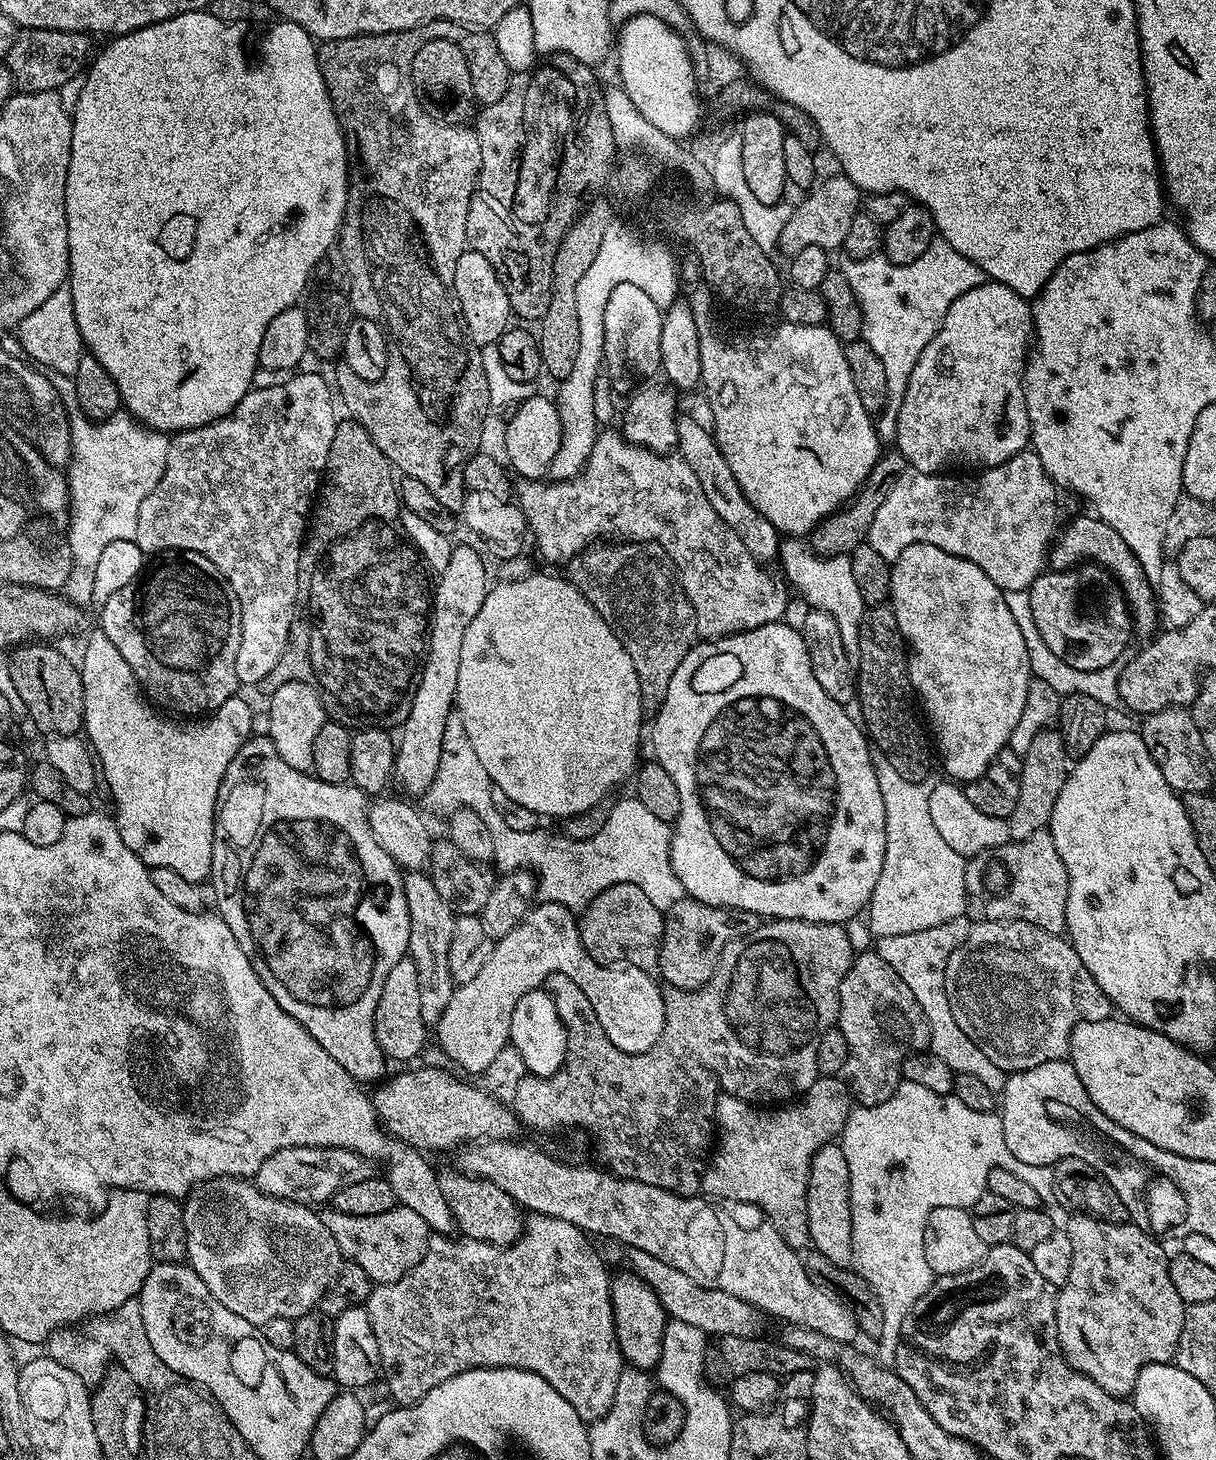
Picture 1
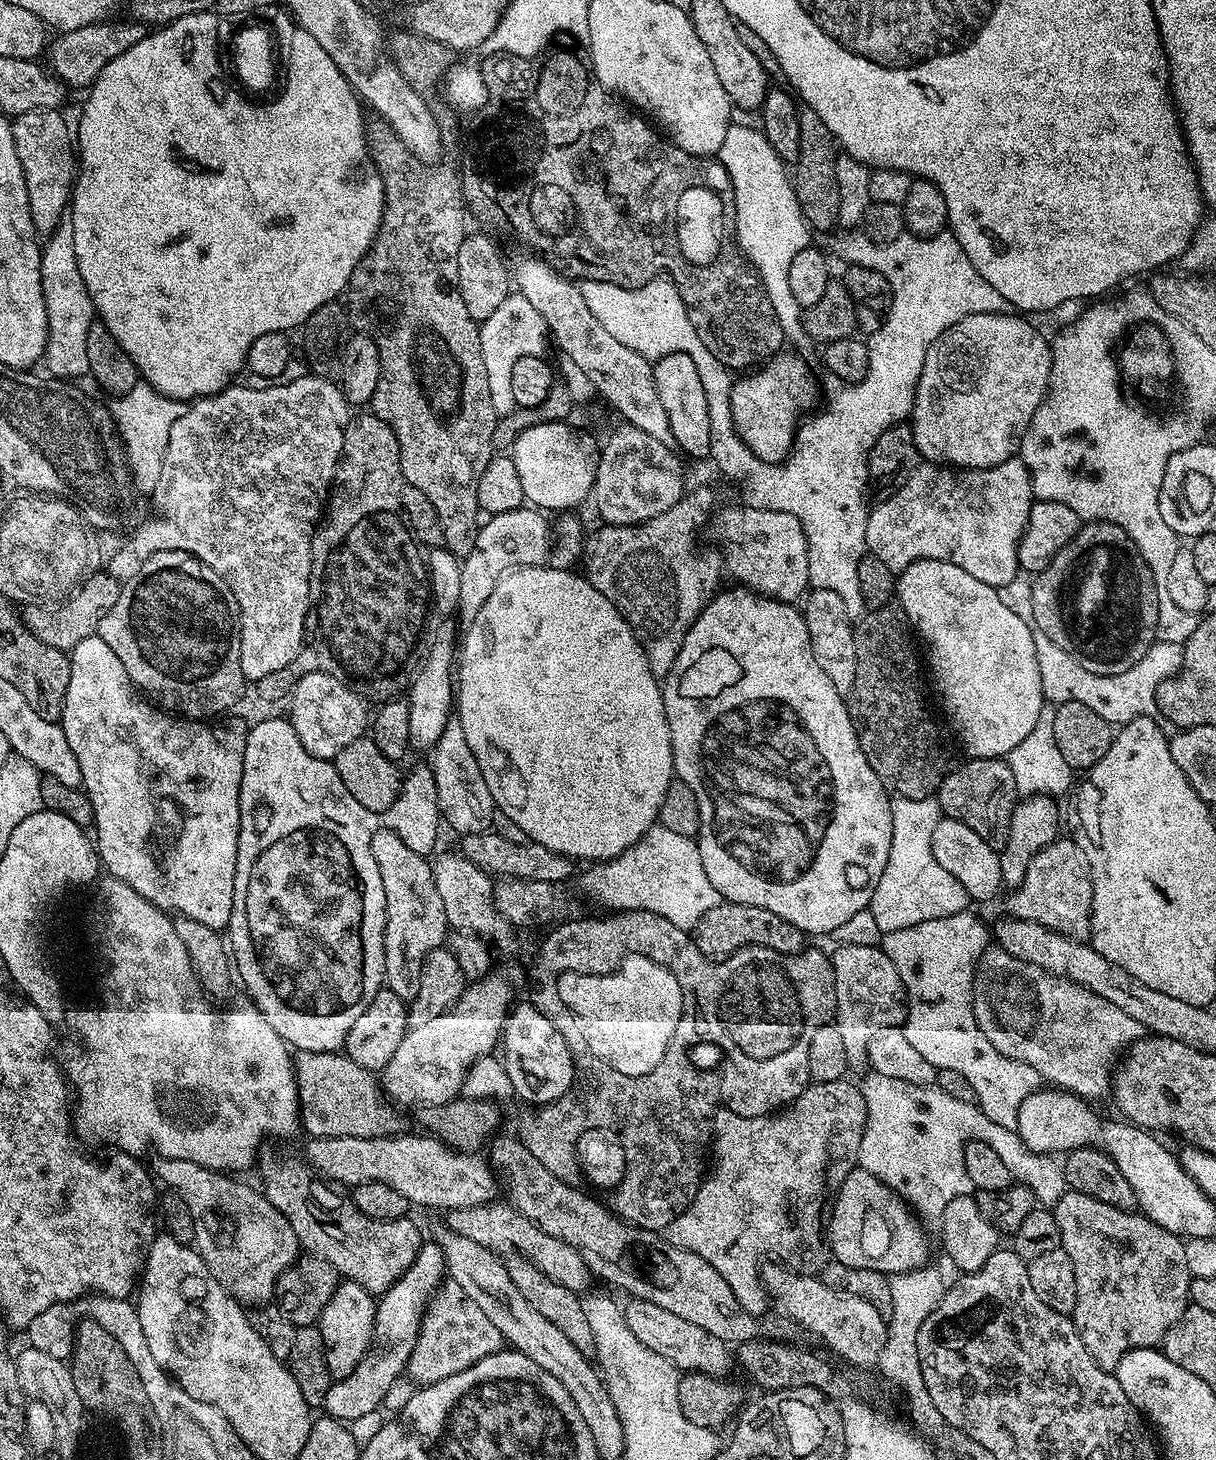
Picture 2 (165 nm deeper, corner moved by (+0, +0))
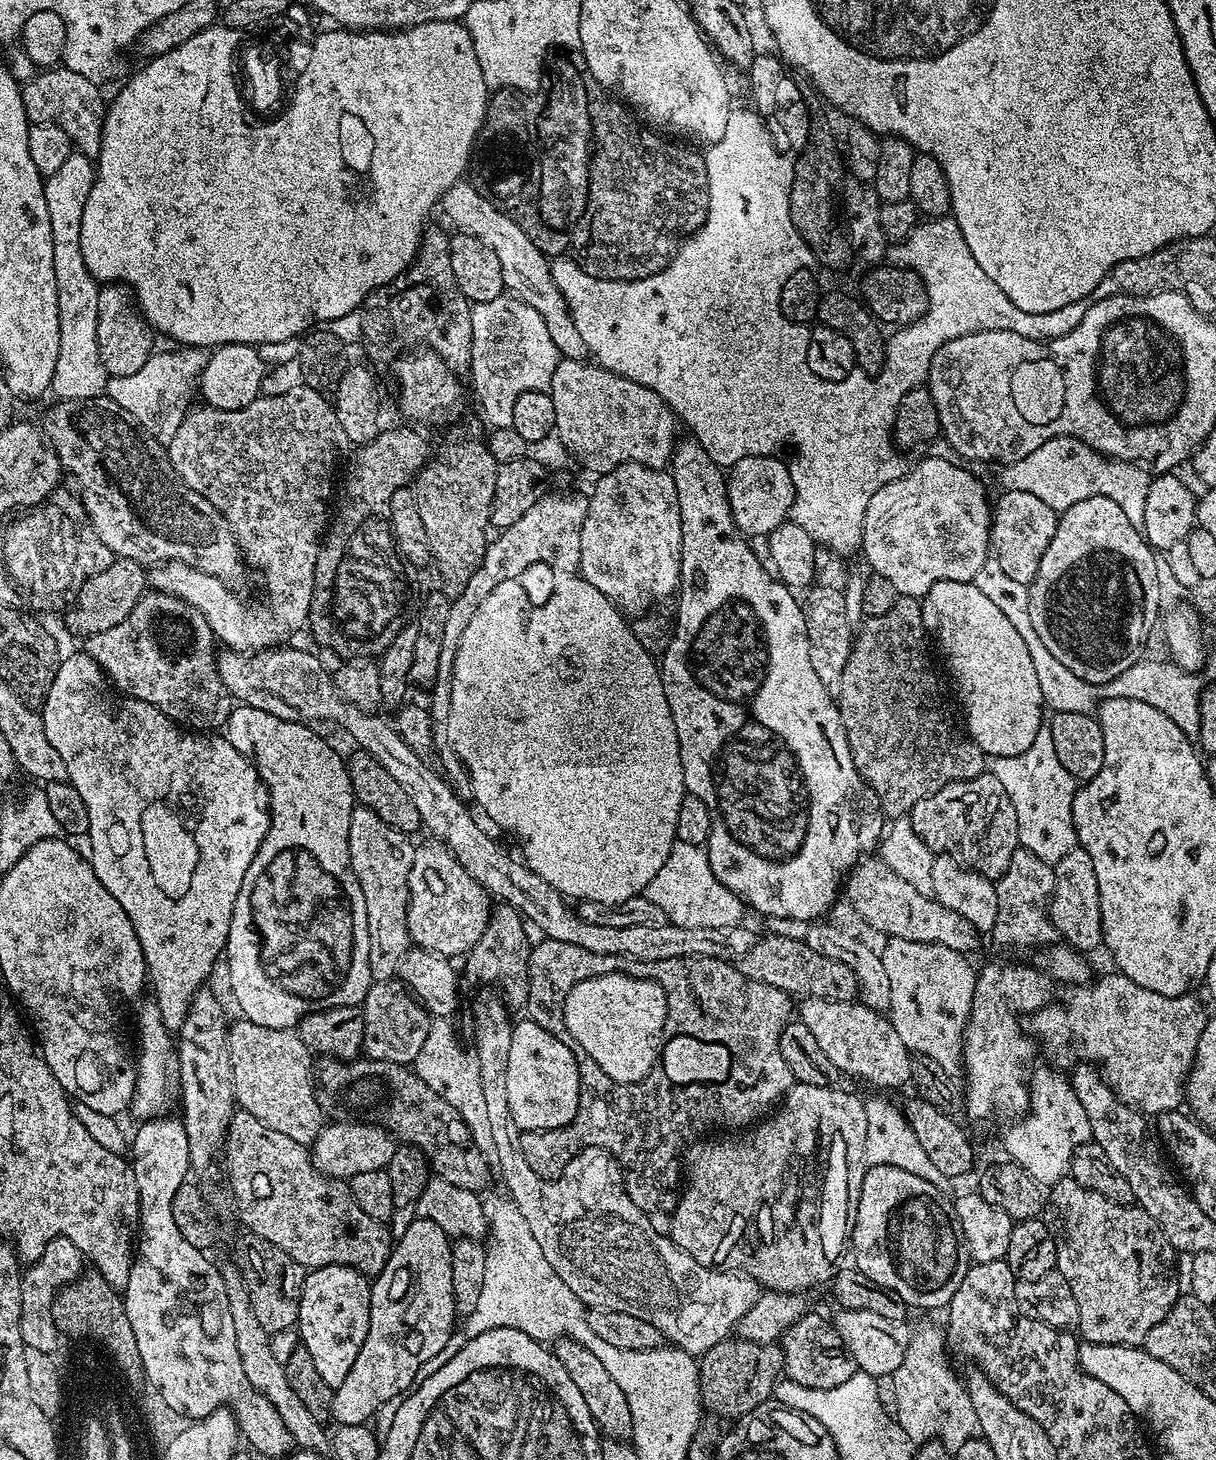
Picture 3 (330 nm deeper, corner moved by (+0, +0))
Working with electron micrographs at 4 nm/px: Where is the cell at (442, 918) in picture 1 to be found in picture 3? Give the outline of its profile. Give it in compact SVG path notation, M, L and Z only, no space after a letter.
M363 806L353 807L348 830L348 866L356 876L362 892L368 923L368 962L373 981L388 982L396 976L396 968L407 954L408 878L412 865L413 841L405 833L391 828L378 814Z

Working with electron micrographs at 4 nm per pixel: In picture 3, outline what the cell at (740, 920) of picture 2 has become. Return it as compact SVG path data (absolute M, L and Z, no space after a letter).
M764 934L757 939L746 954L735 961L736 969L746 978L754 978L754 982L766 982L770 986L778 986L793 998L811 998L813 1000L851 1000L858 996L856 979L850 966L842 966L842 962L834 962L834 958L826 958L818 954L818 950L810 950L804 940L795 940L775 934Z

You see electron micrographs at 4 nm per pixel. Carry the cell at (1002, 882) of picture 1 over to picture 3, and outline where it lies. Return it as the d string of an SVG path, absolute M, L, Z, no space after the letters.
M1076 847L1054 865L1056 885L1052 898L1048 902L1048 917L1052 919L1057 933L1063 943L1073 947L1078 952L1092 954L1104 942L1102 930L1102 910L1098 898L1098 878L1094 874L1094 862L1090 862L1090 854L1082 847Z

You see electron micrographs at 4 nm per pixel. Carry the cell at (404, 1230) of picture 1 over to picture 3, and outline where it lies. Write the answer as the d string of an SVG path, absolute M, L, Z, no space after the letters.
M237 1110L228 1123L222 1156L228 1167L232 1204L243 1227L266 1242L274 1242L278 1250L286 1250L305 1270L337 1264L374 1278L386 1266L394 1243L389 1225L365 1214L345 1181L322 1175L305 1145L270 1130L254 1114Z

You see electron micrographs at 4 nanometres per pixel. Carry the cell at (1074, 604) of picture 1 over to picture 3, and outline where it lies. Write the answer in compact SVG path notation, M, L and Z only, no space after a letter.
M1095 496L1086 498L1082 502L1074 502L1066 511L1059 513L1054 538L1050 538L1050 546L1046 546L1046 554L1042 554L1042 562L1038 565L1038 574L1034 574L1032 583L1028 585L1029 590L1029 612L1030 622L1027 627L1037 635L1038 641L1054 656L1062 662L1071 674L1084 679L1092 684L1105 684L1114 678L1118 678L1130 666L1134 666L1145 655L1144 643L1148 640L1148 635L1152 632L1152 627L1157 627L1160 612L1160 588L1162 582L1156 573L1158 567L1157 553L1148 545L1144 538L1144 533L1130 518L1126 518L1126 513L1122 511L1122 506L1118 502L1110 502L1110 498Z

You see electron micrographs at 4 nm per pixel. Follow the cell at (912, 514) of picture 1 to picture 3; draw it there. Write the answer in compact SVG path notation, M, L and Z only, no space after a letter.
M931 454L925 455L925 460L920 460L916 465L912 464L907 469L904 476L896 481L890 482L888 485L882 486L874 498L870 500L870 504L866 509L864 522L864 536L862 545L862 555L868 559L868 564L872 567L871 571L877 576L886 578L894 585L894 590L898 590L902 596L914 596L922 598L930 590L930 586L934 586L938 582L972 582L975 575L982 571L982 564L990 557L990 533L992 531L992 509L990 496L988 500L988 492L984 489L984 484L971 472L963 463L954 464L951 459L944 460Z

